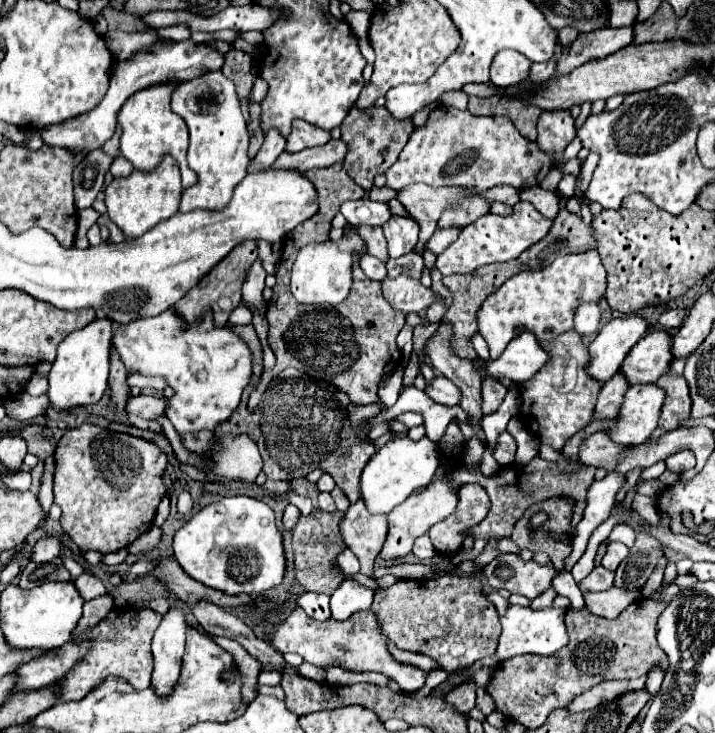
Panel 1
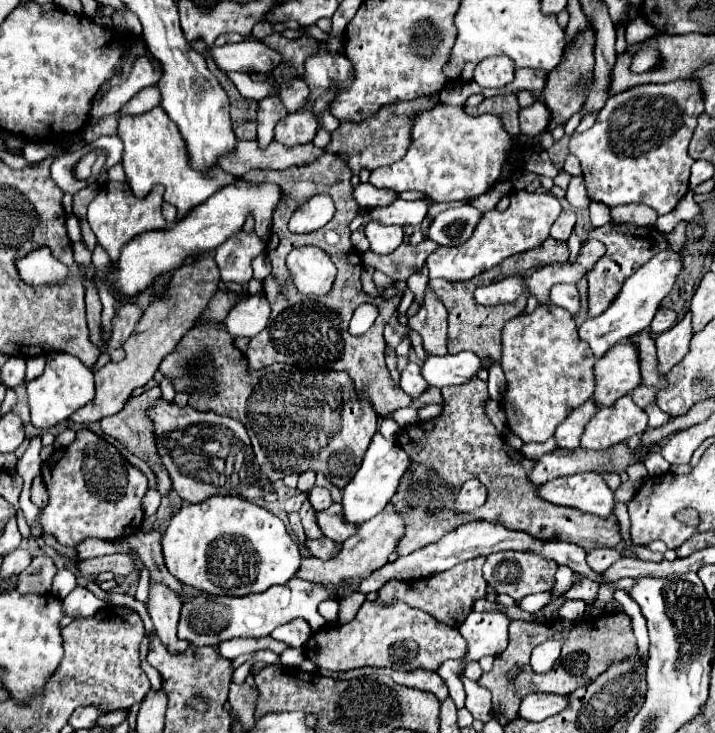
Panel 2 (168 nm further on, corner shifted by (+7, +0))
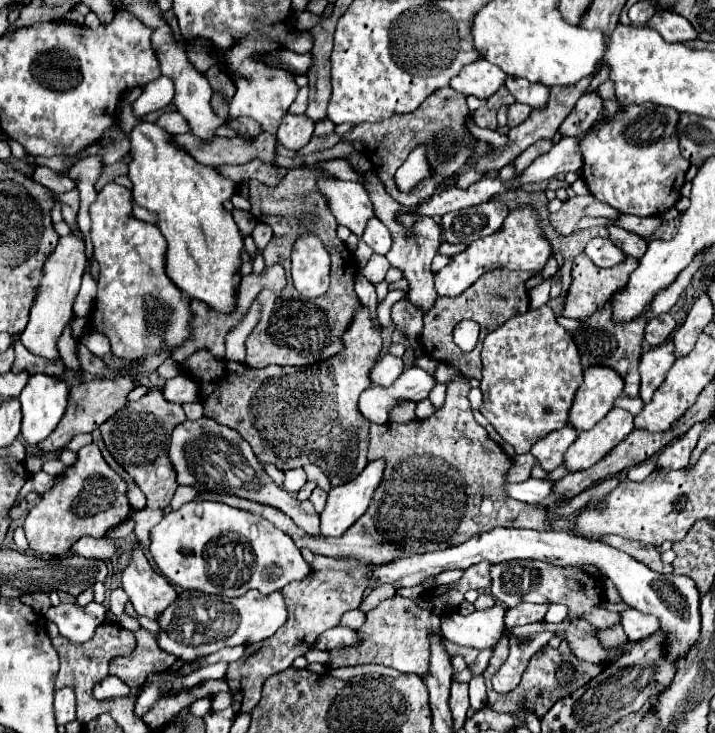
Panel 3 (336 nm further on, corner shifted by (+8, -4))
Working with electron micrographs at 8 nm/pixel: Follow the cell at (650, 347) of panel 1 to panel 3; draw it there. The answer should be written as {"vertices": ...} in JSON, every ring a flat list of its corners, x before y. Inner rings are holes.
{"vertices":[[608,367,584,369,584,381,576,391,572,411,568,413,568,425,578,433,592,429,612,409,614,399,622,395,624,381]]}

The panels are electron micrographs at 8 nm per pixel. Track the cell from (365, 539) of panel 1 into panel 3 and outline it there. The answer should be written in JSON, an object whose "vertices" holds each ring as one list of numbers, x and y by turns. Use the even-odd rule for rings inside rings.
{"vertices":[[202,417,198,421,186,421,174,429,170,443,170,461,178,473,178,485,192,485,198,491,228,493,256,503,278,507,306,533,310,535,320,533,320,517,314,511,312,503,296,501,296,497,290,497,284,489,280,489,266,475,262,463,256,459,252,447,242,439,242,435,226,425,220,425,210,417]]}

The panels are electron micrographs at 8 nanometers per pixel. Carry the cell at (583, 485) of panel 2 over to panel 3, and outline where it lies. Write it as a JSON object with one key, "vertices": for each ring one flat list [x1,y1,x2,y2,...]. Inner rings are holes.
{"vertices":[[526,479,524,483,506,483,504,495,508,495,510,499,524,501,524,503,532,505,532,503,540,503,542,499,546,499,550,489,552,489,552,481]]}

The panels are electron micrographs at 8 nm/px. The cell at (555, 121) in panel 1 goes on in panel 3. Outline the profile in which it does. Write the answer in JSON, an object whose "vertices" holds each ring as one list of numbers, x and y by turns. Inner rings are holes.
{"vertices":[[514,103,508,107,508,127,516,127,520,125,528,115,530,115,530,107,524,107,520,103]]}

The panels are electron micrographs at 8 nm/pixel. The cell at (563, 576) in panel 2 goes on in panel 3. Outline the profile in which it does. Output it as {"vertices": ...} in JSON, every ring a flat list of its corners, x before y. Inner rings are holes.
{"vertices":[[520,603,514,609,506,609,504,615,504,627,512,629,518,625,526,625,526,623,534,623,534,621,542,621,546,615,548,605,530,605,530,603]]}

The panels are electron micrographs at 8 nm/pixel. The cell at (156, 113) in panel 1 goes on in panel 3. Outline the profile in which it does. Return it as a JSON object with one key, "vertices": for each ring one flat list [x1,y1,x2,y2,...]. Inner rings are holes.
{"vertices":[[140,123,134,127,130,133,130,181,134,183,132,197,134,201,148,209,150,213,156,213,158,221,156,227,162,231,168,249,166,249,166,273,170,281,186,293,190,299,198,299,206,303,210,309,220,311,220,313,232,313,238,303,236,303,236,291,242,279,240,273,240,255,244,251,242,235,232,219,230,213,224,209,224,201,228,201,236,193,236,183,222,177,214,167,200,165,196,163,186,151,180,151,174,143,170,143,170,133,162,131,160,127,154,127,154,123]]}

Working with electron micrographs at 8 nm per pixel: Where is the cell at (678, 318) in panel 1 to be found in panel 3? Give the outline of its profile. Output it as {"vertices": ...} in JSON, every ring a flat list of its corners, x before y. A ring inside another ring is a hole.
{"vertices":[[664,313,664,315,648,321,644,339,646,339,646,343,648,343,650,347,658,347,658,345,662,345,664,341,670,339,674,327,676,327,676,321,672,319,672,315]]}

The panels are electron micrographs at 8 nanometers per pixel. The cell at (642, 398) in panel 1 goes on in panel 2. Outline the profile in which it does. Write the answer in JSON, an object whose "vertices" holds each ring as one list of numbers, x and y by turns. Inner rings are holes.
{"vertices":[[631,395,617,399,611,407,601,407,585,427,581,437,583,449,603,451,623,439,643,433,647,429,647,415,639,409]]}

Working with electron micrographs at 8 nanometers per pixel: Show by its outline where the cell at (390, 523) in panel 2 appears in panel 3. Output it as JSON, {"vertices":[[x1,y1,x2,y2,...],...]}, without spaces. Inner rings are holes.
{"vertices":[[312,551,302,553,302,555,316,569,316,573,308,579,292,581,292,583,288,583,288,587,280,589,280,593,284,593,284,603,288,607,288,619,284,623,284,627,280,627,276,631,276,635,272,635,272,639,264,639,264,643,246,645,244,657,234,663,228,663,226,683,232,693,232,705,234,705,236,715,250,713,260,701,260,691,262,691,264,681,270,675,292,667,294,659,304,655,314,645,314,641,318,639,320,633,336,627,340,623,340,617,346,611,356,609,362,601,362,593,366,589,364,579,356,581,348,575,350,569,364,567,362,563,352,561,352,559,328,559,328,557,316,555]]}

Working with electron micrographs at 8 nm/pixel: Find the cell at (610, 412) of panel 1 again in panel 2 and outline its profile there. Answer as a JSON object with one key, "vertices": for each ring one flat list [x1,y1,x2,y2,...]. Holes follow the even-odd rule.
{"vertices":[[589,399,585,401,581,407,577,407,555,431,555,439,557,439,557,445,561,449,577,449,579,447,579,441,581,441,581,435,585,431,585,425,589,423,589,419,597,413,597,403,595,399]]}

